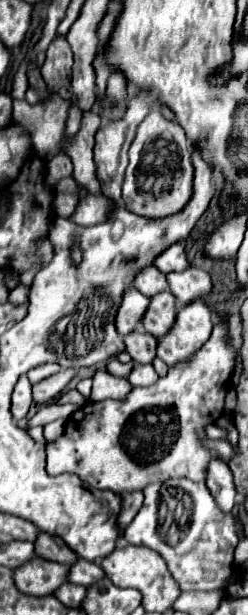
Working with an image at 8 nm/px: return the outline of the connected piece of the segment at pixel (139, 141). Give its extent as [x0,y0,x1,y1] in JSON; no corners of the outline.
[122,108,192,218]

